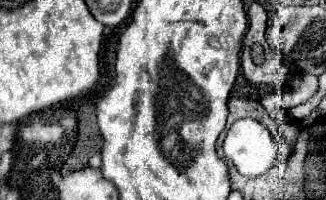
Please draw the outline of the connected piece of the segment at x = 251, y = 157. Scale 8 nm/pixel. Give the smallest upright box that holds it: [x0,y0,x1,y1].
[224,118,278,176]

